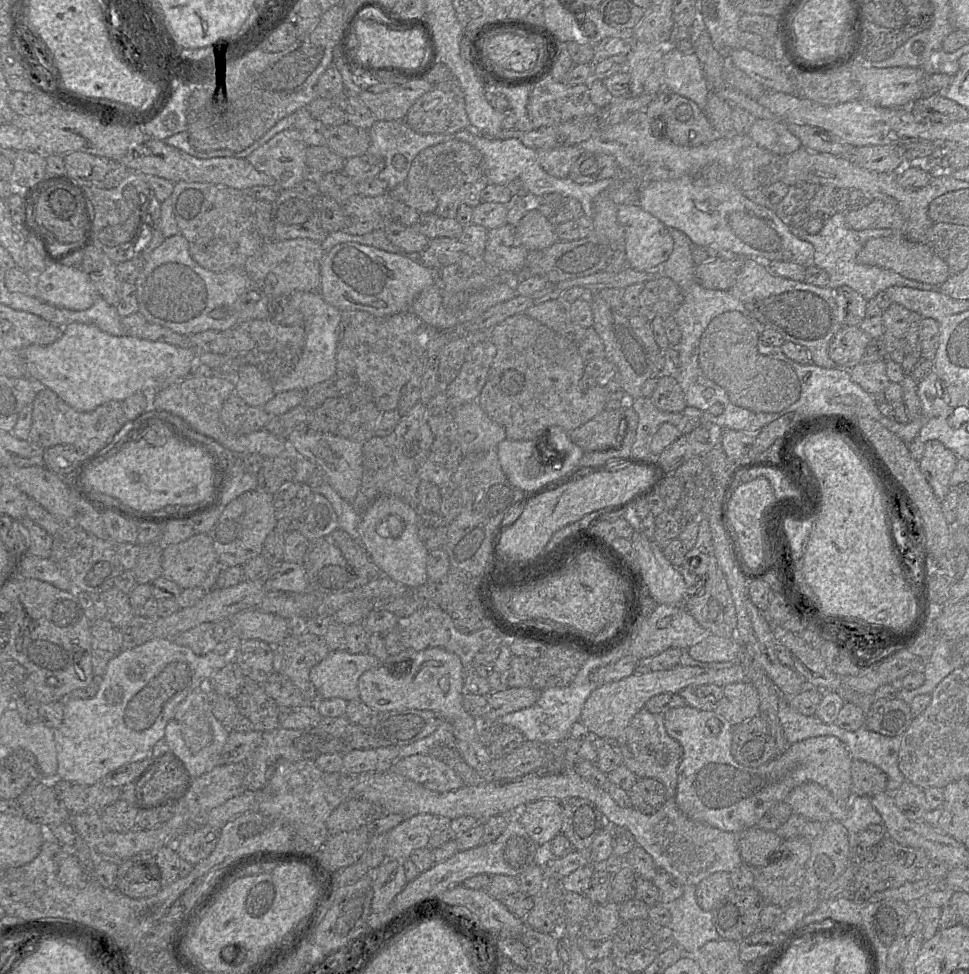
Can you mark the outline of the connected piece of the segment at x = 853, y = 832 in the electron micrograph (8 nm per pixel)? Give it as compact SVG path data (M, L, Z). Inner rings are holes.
M853 796L849 804L849 814L842 822L849 834L851 854L859 852L858 834L872 824L883 824L882 817L873 807L870 797Z

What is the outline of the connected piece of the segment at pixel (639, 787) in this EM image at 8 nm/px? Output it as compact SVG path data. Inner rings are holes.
M638 778L628 793L631 805L644 814L656 812L667 799L665 786L653 778Z

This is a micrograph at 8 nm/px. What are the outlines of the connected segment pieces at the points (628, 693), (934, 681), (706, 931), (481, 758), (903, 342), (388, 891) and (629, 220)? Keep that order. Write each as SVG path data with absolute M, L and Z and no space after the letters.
M738 662L722 669L706 669L698 666L678 664L665 670L648 673L633 673L620 680L598 686L586 700L579 721L589 730L592 738L617 739L628 726L631 719L655 695L679 693L689 685L716 684L725 686L730 683L746 681L745 670Z
M938 637L938 641L933 649L928 660L924 661L923 684L911 691L899 689L899 699L910 705L912 700L921 694L931 694L936 686L953 670L953 665L950 662L950 653L952 650L952 641Z
M684 885L683 894L667 903L661 904L671 913L671 922L669 927L673 931L675 943L686 955L694 956L708 942L719 940L719 934L716 931L711 911L704 911L696 900L696 886Z
M429 648L417 651L411 659L411 670L405 676L394 677L386 666L379 665L365 671L358 679L359 700L378 712L391 710L419 709L439 713L444 721L453 727L455 747L462 759L474 770L487 768L492 761L492 756L487 749L487 725L484 720L471 716L463 707L465 668L460 657L444 648Z
M892 303L881 317L885 361L894 361L902 367L905 375L911 374L922 357L919 341L922 317L896 303Z
M387 859L378 868L371 870L371 881L372 912L380 913L387 909L407 884L403 861Z
M636 202L618 206L617 220L625 234L628 266L639 271L660 271L660 267L673 251L673 238L669 229L656 217L643 210Z

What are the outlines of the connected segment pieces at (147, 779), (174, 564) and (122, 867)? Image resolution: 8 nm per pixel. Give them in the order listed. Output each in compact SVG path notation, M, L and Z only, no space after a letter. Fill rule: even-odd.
M172 756L163 757L139 782L136 791L142 806L180 796L188 783L188 770Z
M210 533L194 534L183 542L163 547L162 576L182 590L200 587L217 561Z
M137 859L119 862L116 888L131 898L145 898L156 895L162 888L157 863L136 863Z

